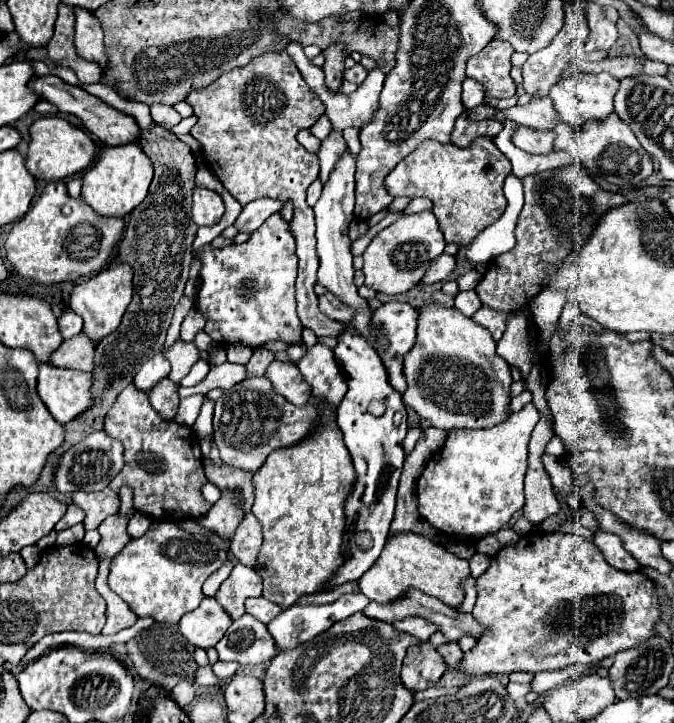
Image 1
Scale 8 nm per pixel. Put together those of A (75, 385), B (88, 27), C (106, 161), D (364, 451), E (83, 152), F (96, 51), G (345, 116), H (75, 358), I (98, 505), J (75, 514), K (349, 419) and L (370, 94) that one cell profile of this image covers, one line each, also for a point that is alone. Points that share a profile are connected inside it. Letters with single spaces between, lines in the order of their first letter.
A
B F
C
D K
E
G L
H
I
J

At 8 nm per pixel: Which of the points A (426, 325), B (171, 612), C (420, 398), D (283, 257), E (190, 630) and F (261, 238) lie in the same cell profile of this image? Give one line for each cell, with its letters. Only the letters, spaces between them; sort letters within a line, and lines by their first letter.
A C
B
D F
E

